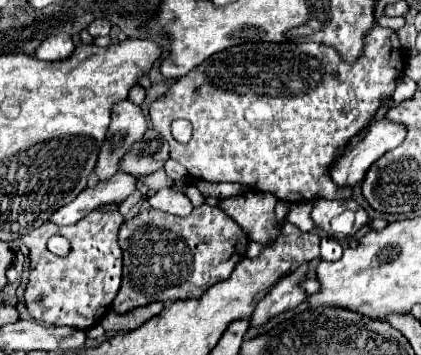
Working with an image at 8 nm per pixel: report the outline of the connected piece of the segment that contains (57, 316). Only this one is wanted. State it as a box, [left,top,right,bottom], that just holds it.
[22,210,124,330]

